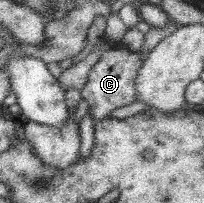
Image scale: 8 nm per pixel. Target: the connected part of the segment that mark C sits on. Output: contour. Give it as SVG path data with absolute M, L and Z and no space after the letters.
M104 37L98 38L94 47L99 44L105 46L105 51L101 56L101 59L91 72L89 72L87 83L84 88L80 91L82 98L85 99L86 103L91 108L91 113L94 117L94 123L102 120L103 118L110 117L116 108L131 105L133 102L138 100L136 94L136 79L138 71L144 64L142 59L142 53L129 53L123 48L120 48L123 44L121 41L117 42L106 42Z

